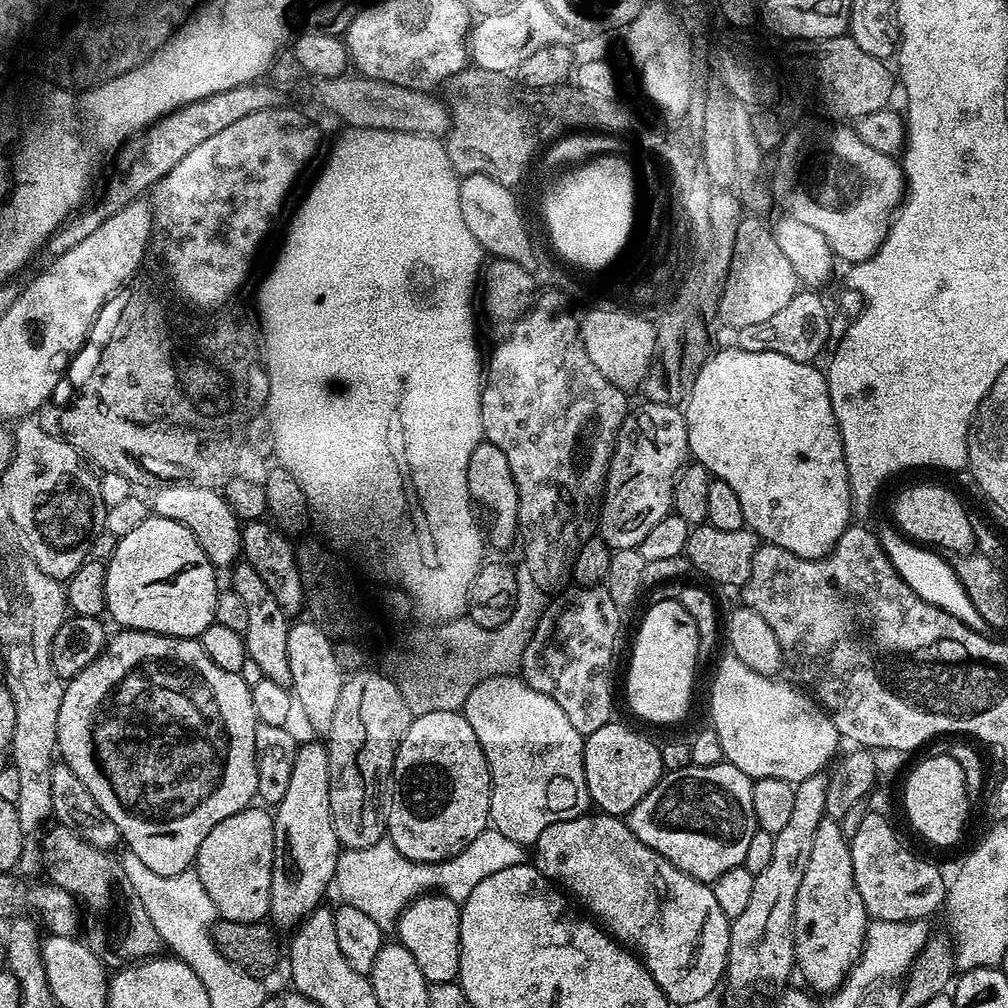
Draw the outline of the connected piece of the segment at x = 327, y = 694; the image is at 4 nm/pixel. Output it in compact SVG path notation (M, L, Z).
M293 623L286 634L286 659L290 666L290 678L288 684L298 705L298 712L304 715L304 720L320 734L326 734L334 722L334 710L338 710L338 698L342 694L342 686L345 677L340 671L338 662L334 662L333 641L328 641L327 636L314 624L296 624Z

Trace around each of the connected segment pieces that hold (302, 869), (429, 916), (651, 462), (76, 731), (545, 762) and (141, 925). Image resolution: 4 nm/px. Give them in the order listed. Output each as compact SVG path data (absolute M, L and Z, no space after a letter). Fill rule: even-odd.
M301 743L296 750L294 774L286 798L274 808L274 862L270 886L270 920L281 929L291 929L313 909L321 907L324 891L333 887L342 851L334 834L330 814L330 770L323 743Z
M425 894L400 913L398 943L418 962L429 985L453 982L460 975L460 904L439 894Z
M654 403L647 407L636 420L636 437L628 452L628 473L617 486L616 497L612 505L610 500L602 520L603 535L616 550L643 549L669 523L668 515L678 504L678 485L690 464L688 456L690 460L693 455L690 424L681 409Z
M120 630L120 631L117 631L117 633L118 633L118 634L117 634L117 636L116 636L116 637L114 637L114 638L113 638L113 640L112 640L112 637L111 637L111 639L109 639L109 640L108 640L108 641L107 641L107 643L105 643L105 645L104 645L104 650L103 650L103 652L101 652L101 653L100 653L100 657L98 657L98 658L97 658L97 659L96 659L96 661L95 661L95 662L94 662L94 663L93 663L93 664L91 664L91 665L90 665L90 666L88 666L88 667L87 667L87 668L86 668L86 670L84 670L84 671L83 671L83 672L82 672L82 674L80 674L80 675L78 675L78 676L75 676L75 677L74 677L74 679L73 679L73 680L69 680L69 681L67 681L67 683L65 683L65 684L64 684L64 693L63 693L63 694L62 694L62 706L58 706L58 734L57 734L57 735L56 735L56 746L57 746L57 749L58 749L58 756L59 756L59 759L60 759L60 760L61 760L61 761L62 761L62 762L63 762L63 763L64 763L64 764L65 764L65 765L66 765L66 766L70 766L70 770L72 770L72 771L73 771L73 772L74 772L74 774L75 774L75 775L76 775L76 776L77 776L77 777L78 777L78 779L79 779L79 781L81 781L81 782L82 782L82 786L86 786L86 790L90 790L90 798L94 798L94 802L98 802L98 806L99 806L99 807L100 807L100 809L101 809L101 810L102 810L102 814L106 814L106 818L110 818L110 822L114 822L114 826L118 826L118 830L119 830L119 831L120 831L120 838L121 838L121 841L123 841L123 843L124 843L124 844L125 844L125 845L126 845L126 844L127 844L127 843L128 843L128 845L126 845L126 848L127 848L127 851L130 851L130 852L133 852L133 853L134 853L134 854L138 854L138 859L139 859L139 860L140 860L140 861L142 861L142 863L143 863L143 864L145 864L145 866L150 866L150 870L154 870L154 874L162 874L162 875L163 875L163 876L177 876L177 875L178 875L178 874L182 874L182 873L183 873L183 872L187 872L187 871L189 871L189 869L191 869L191 868L192 868L192 867L193 867L193 865L195 865L195 863L196 863L196 855L197 855L197 854L198 854L198 846L202 846L202 841L203 841L203 840L205 840L205 839L206 839L206 834L210 834L210 830L214 830L214 826L218 826L218 822L222 822L222 820L223 820L223 819L224 819L224 818L230 818L230 816L231 816L231 815L232 815L232 814L238 814L238 813L239 813L239 812L241 812L241 811L242 811L242 810L243 810L243 808L246 808L246 807L249 807L249 805L251 805L251 804L252 804L252 803L253 803L253 801L255 801L255 800L256 800L256 799L257 799L257 794L256 794L256 787L257 787L257 786L258 786L258 770L257 770L257 769L256 769L256 725L257 725L257 723L258 723L258 721L257 721L257 719L256 719L256 715L255 715L255 714L254 714L254 702L250 702L250 694L251 694L251 693L252 693L252 690L251 690L251 687L250 687L250 684L249 684L249 681L247 681L247 682L246 682L246 681L244 681L244 680L243 680L243 679L244 679L244 678L245 678L245 677L244 677L244 676L243 676L243 675L241 675L241 673L239 673L239 672L226 672L226 671L224 671L224 670L218 670L218 668L217 668L217 667L216 667L216 666L214 666L214 664L213 664L213 663L212 663L212 662L210 662L210 660L209 660L209 659L208 659L208 658L206 658L206 654L205 654L205 653L204 653L204 651L203 651L203 650L202 650L202 646L201 646L201 645L200 645L200 641L199 641L199 639L196 639L196 638L193 638L193 639L191 639L191 640L175 640L175 639L173 639L173 638L172 638L172 637L171 637L171 636L155 636L155 635L153 635L153 634L152 634L152 633L150 633L150 632L134 632L134 631L131 631L131 630Z
M519 675L494 676L479 682L478 686L471 690L469 697L465 700L462 711L466 722L470 722L470 727L474 730L474 734L478 734L478 742L486 754L486 762L492 775L492 797L490 798L490 814L488 815L491 827L498 829L502 834L506 834L506 838L514 838L514 842L532 846L535 845L538 834L542 834L542 830L546 830L546 826L550 826L554 822L573 820L589 811L590 799L586 778L584 777L585 737L581 736L578 730L574 730L574 725L570 723L570 718L566 718L565 712L562 711L562 706L558 706L558 702L554 702L554 698L546 698L546 694L534 690Z
M55 826L47 835L42 838L42 864L46 870L47 879L71 893L84 909L82 916L82 938L105 967L110 970L119 970L127 967L131 963L139 962L145 958L157 955L162 948L162 940L156 931L154 924L150 921L150 916L146 913L146 908L142 906L138 896L134 894L134 888L130 885L125 871L117 857L103 849L90 846L84 840L78 838L68 828Z

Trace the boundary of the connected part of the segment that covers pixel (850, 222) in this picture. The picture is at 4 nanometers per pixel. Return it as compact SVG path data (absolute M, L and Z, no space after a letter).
M855 127L832 128L825 136L816 137L812 128L800 128L783 137L774 153L776 169L770 179L770 191L775 203L798 222L814 226L830 242L833 253L849 265L865 264L884 245L894 213L906 196L906 177L901 161L895 156L881 154L868 146L856 133Z

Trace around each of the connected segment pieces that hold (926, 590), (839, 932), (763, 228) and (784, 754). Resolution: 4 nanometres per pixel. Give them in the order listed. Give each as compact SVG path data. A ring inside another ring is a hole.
M891 521L882 523L880 528L877 527L876 533L891 564L898 570L899 576L919 597L946 610L952 617L958 618L967 628L976 633L987 635L991 631L989 624L975 609L970 596L966 594L965 587L958 581L958 576L954 574L953 568L949 566L943 555L904 537Z
M824 819L814 834L814 850L810 850L810 862L806 862L806 874L802 874L802 886L798 886L796 913L794 914L794 938L796 939L796 968L816 988L825 988L831 994L844 983L848 971L864 949L866 930L870 917L858 894L854 882L854 862L850 840L843 836L839 820Z
M760 218L741 219L738 234L734 238L734 258L730 262L728 277L724 283L724 292L720 295L718 309L719 319L724 319L732 328L763 329L772 318L782 314L802 288L802 281L790 264L786 254L782 254L778 242L774 242L774 234L767 223L763 224Z
M730 654L725 656L718 664L710 692L711 725L722 743L725 761L752 779L782 778L797 784L819 775L824 770L822 768L837 755L840 743L840 735L831 716L814 696L801 687L782 682L780 678L758 674L740 659Z

